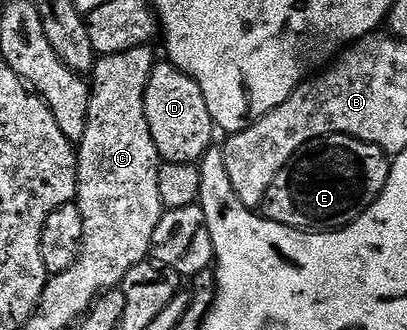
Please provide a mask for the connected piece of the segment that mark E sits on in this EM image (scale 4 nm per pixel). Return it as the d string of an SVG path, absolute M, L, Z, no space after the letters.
M322 136L308 142L286 163L284 170L276 174L272 186L268 186L264 194L261 215L284 226L302 228L305 232L336 232L339 228L347 228L368 210L368 206L372 206L372 202L376 202L390 177L391 163L391 157L375 144L351 136Z

